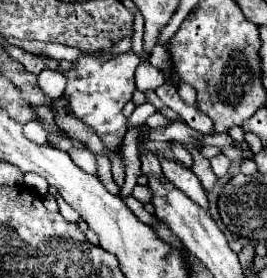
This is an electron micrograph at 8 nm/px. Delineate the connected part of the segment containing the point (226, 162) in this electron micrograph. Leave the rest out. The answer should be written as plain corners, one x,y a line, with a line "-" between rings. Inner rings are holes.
219,153
217,157
213,157
211,163
213,163
213,173
215,173
217,177
223,177
223,175
229,171
229,167
231,167
231,159
225,157
223,153

